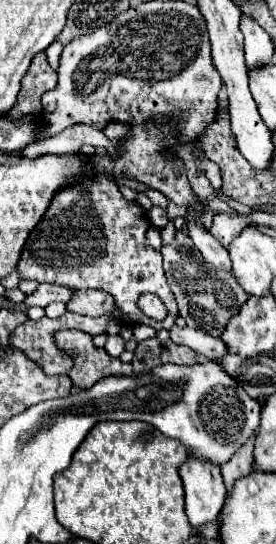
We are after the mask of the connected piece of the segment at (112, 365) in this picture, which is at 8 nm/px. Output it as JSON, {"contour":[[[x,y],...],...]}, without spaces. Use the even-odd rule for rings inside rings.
{"contour":[[[77,329],[57,331],[53,339],[59,349],[71,355],[73,369],[69,371],[69,377],[73,385],[79,389],[89,389],[107,375],[133,373],[131,363],[123,363],[121,359],[107,355],[107,351],[95,347],[91,341],[91,335],[83,331],[77,331]]]}

